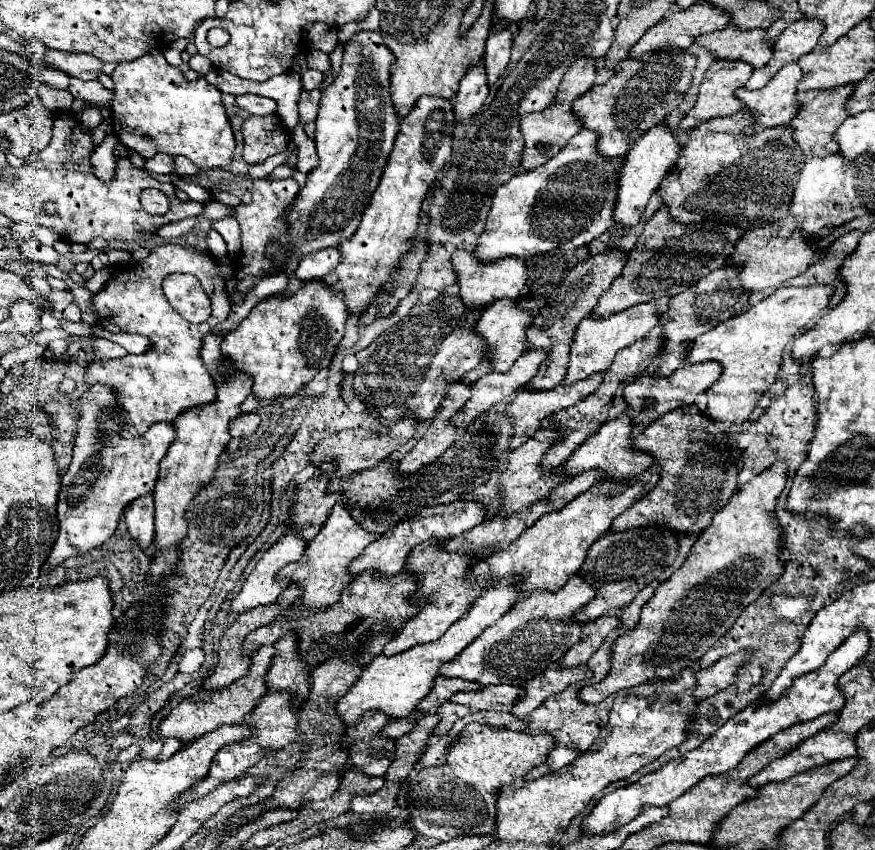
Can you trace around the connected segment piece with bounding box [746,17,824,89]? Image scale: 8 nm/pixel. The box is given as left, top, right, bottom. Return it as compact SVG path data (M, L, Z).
M800 19L796 23L792 23L776 41L774 45L774 57L770 59L770 63L762 69L756 69L754 75L750 77L750 81L746 83L748 89L762 89L764 85L768 85L768 81L786 65L792 61L798 61L802 55L810 53L816 43L818 37L824 31L824 23L820 19Z

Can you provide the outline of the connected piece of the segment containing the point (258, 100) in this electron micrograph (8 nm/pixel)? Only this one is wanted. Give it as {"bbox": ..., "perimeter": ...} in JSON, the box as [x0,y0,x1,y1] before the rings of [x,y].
{"bbox":[236,95,276,115],"perimeter":[[[240,95],[236,97],[236,105],[252,115],[272,115],[276,113],[276,101],[262,95]]]}

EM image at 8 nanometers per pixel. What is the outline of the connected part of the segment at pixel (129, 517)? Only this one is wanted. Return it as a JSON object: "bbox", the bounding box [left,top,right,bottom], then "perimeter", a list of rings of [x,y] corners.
{"bbox":[126,495,155,551],"perimeter":[[[152,495],[136,499],[126,509],[126,527],[132,539],[146,551],[155,537],[155,505]]]}

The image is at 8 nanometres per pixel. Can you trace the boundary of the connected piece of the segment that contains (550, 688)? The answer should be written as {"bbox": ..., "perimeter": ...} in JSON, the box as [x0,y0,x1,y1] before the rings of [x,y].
{"bbox":[512,665,594,719],"perimeter":[[[578,665],[570,669],[556,667],[550,671],[544,671],[542,675],[536,675],[530,683],[526,683],[526,695],[514,705],[512,713],[516,715],[516,719],[524,719],[530,711],[540,707],[550,695],[562,693],[570,683],[590,679],[592,675],[594,673],[586,665]]]}

